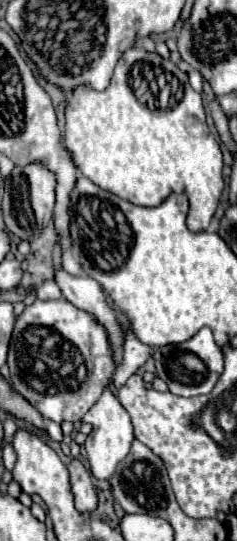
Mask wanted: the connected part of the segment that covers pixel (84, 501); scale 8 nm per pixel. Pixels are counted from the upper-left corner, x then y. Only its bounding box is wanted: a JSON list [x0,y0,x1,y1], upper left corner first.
[69,459,97,515]

